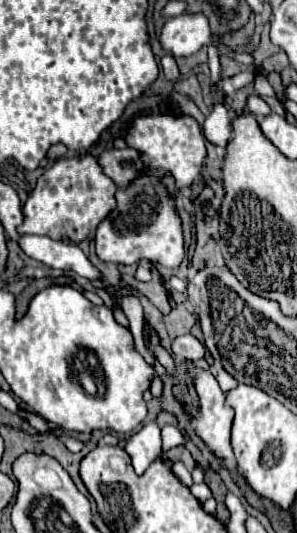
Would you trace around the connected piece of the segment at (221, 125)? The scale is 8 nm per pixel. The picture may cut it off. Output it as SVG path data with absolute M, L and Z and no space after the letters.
M216 105L212 109L212 113L206 117L202 125L202 133L206 141L210 141L212 145L220 145L220 147L228 145L228 141L232 139L232 129L230 129L230 117L224 105Z

